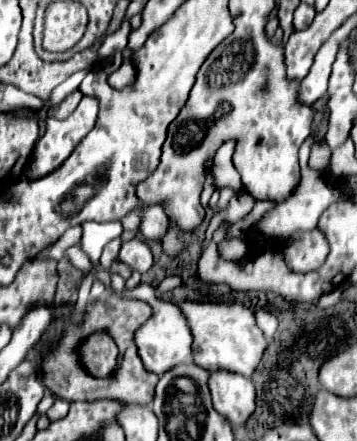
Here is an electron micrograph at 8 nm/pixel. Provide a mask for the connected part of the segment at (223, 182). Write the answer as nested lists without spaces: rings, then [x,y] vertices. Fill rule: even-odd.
[[[227,140],[215,154],[215,160],[213,160],[213,166],[211,166],[211,176],[213,176],[213,184],[215,188],[223,188],[223,186],[229,186],[233,188],[235,192],[239,192],[243,188],[241,180],[239,180],[239,174],[231,162],[231,156],[233,156],[233,150],[235,150],[235,140]]]

